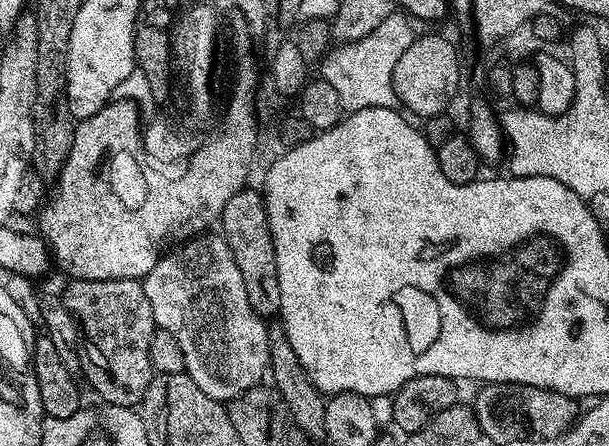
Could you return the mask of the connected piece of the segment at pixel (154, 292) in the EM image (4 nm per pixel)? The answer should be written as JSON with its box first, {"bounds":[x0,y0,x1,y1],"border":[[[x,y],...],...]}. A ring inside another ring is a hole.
{"bounds":[142,232,269,404],"border":[[[205,232],[169,249],[142,281],[157,327],[171,334],[181,349],[184,357],[183,373],[189,374],[194,384],[206,392],[206,396],[227,404],[265,381],[269,373],[269,323],[256,314],[254,308],[250,308],[242,272],[238,272],[238,264],[226,240],[219,233],[212,233],[216,232]]]}

